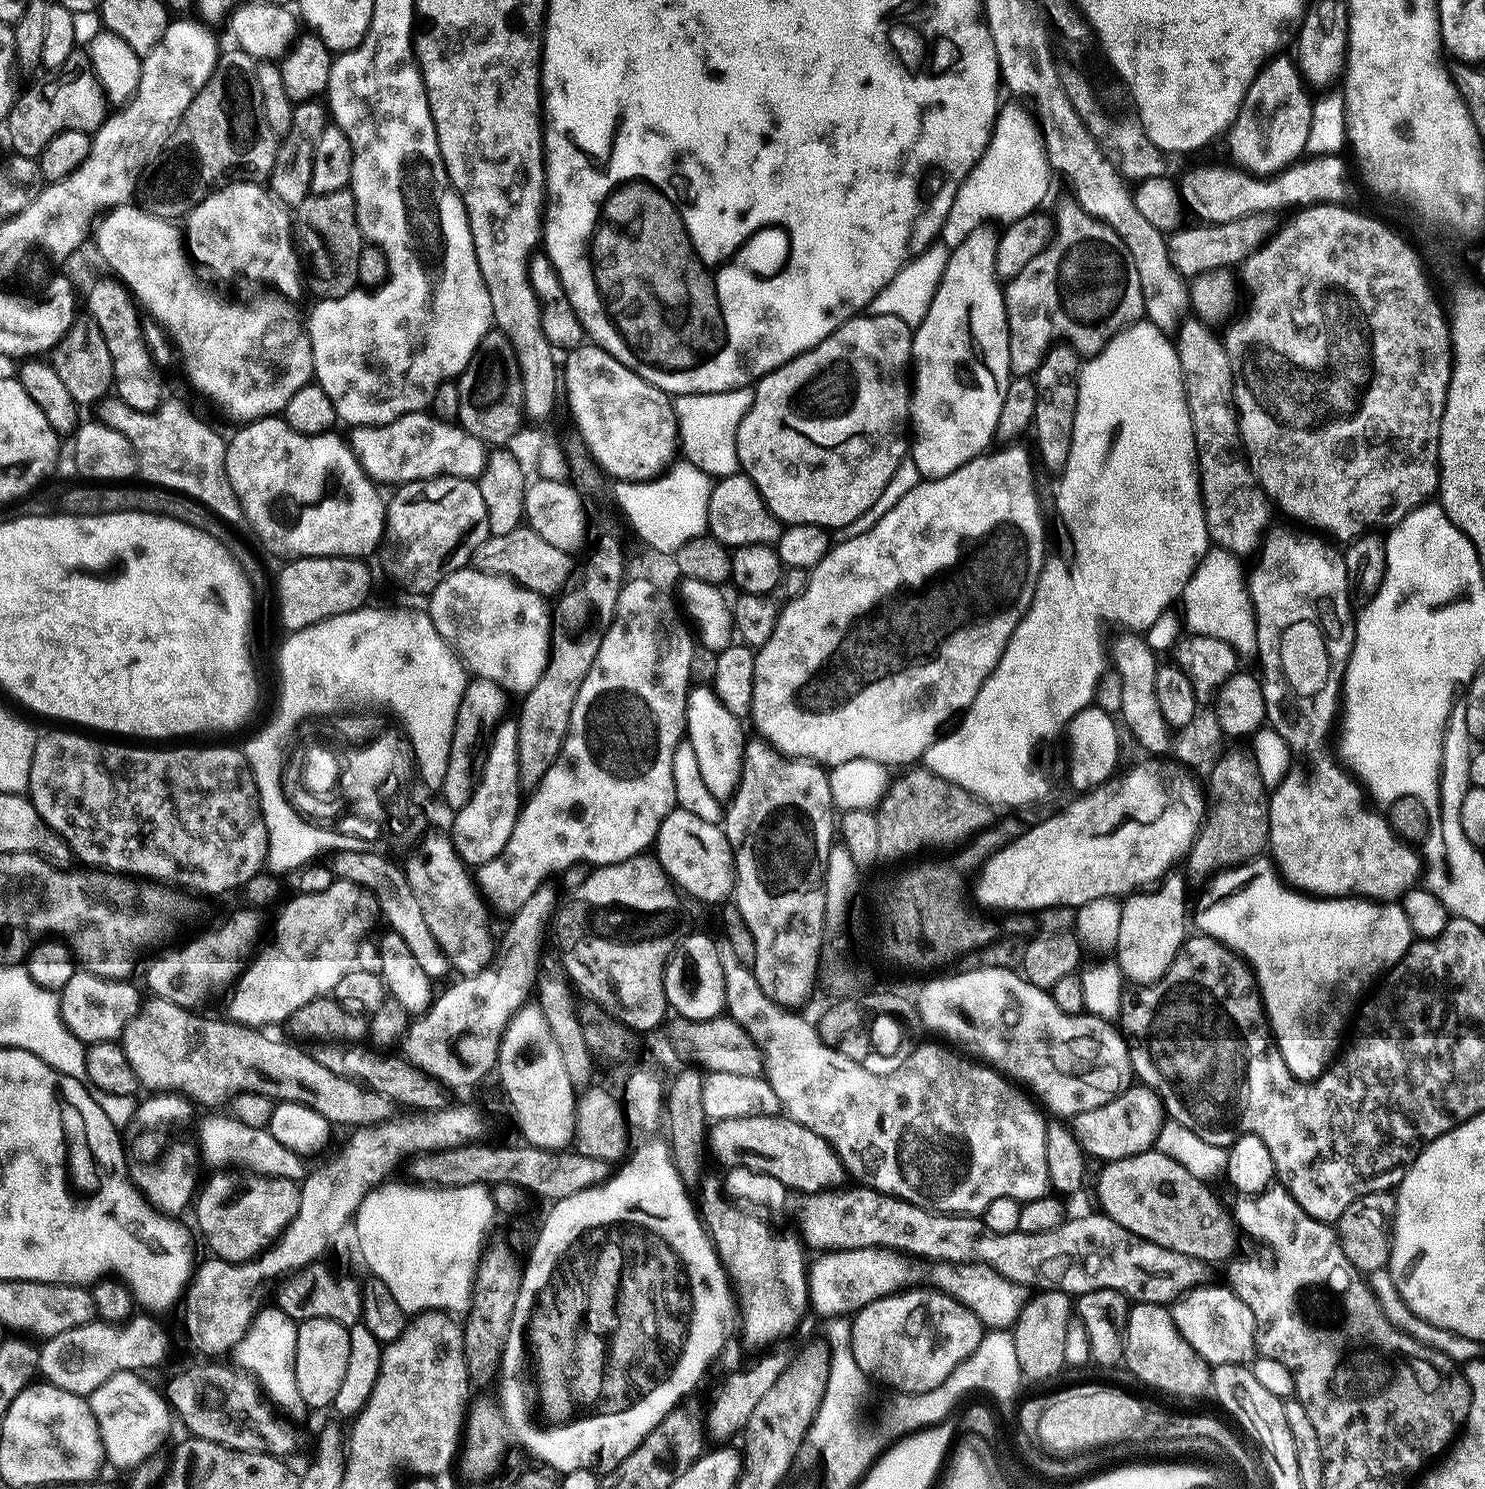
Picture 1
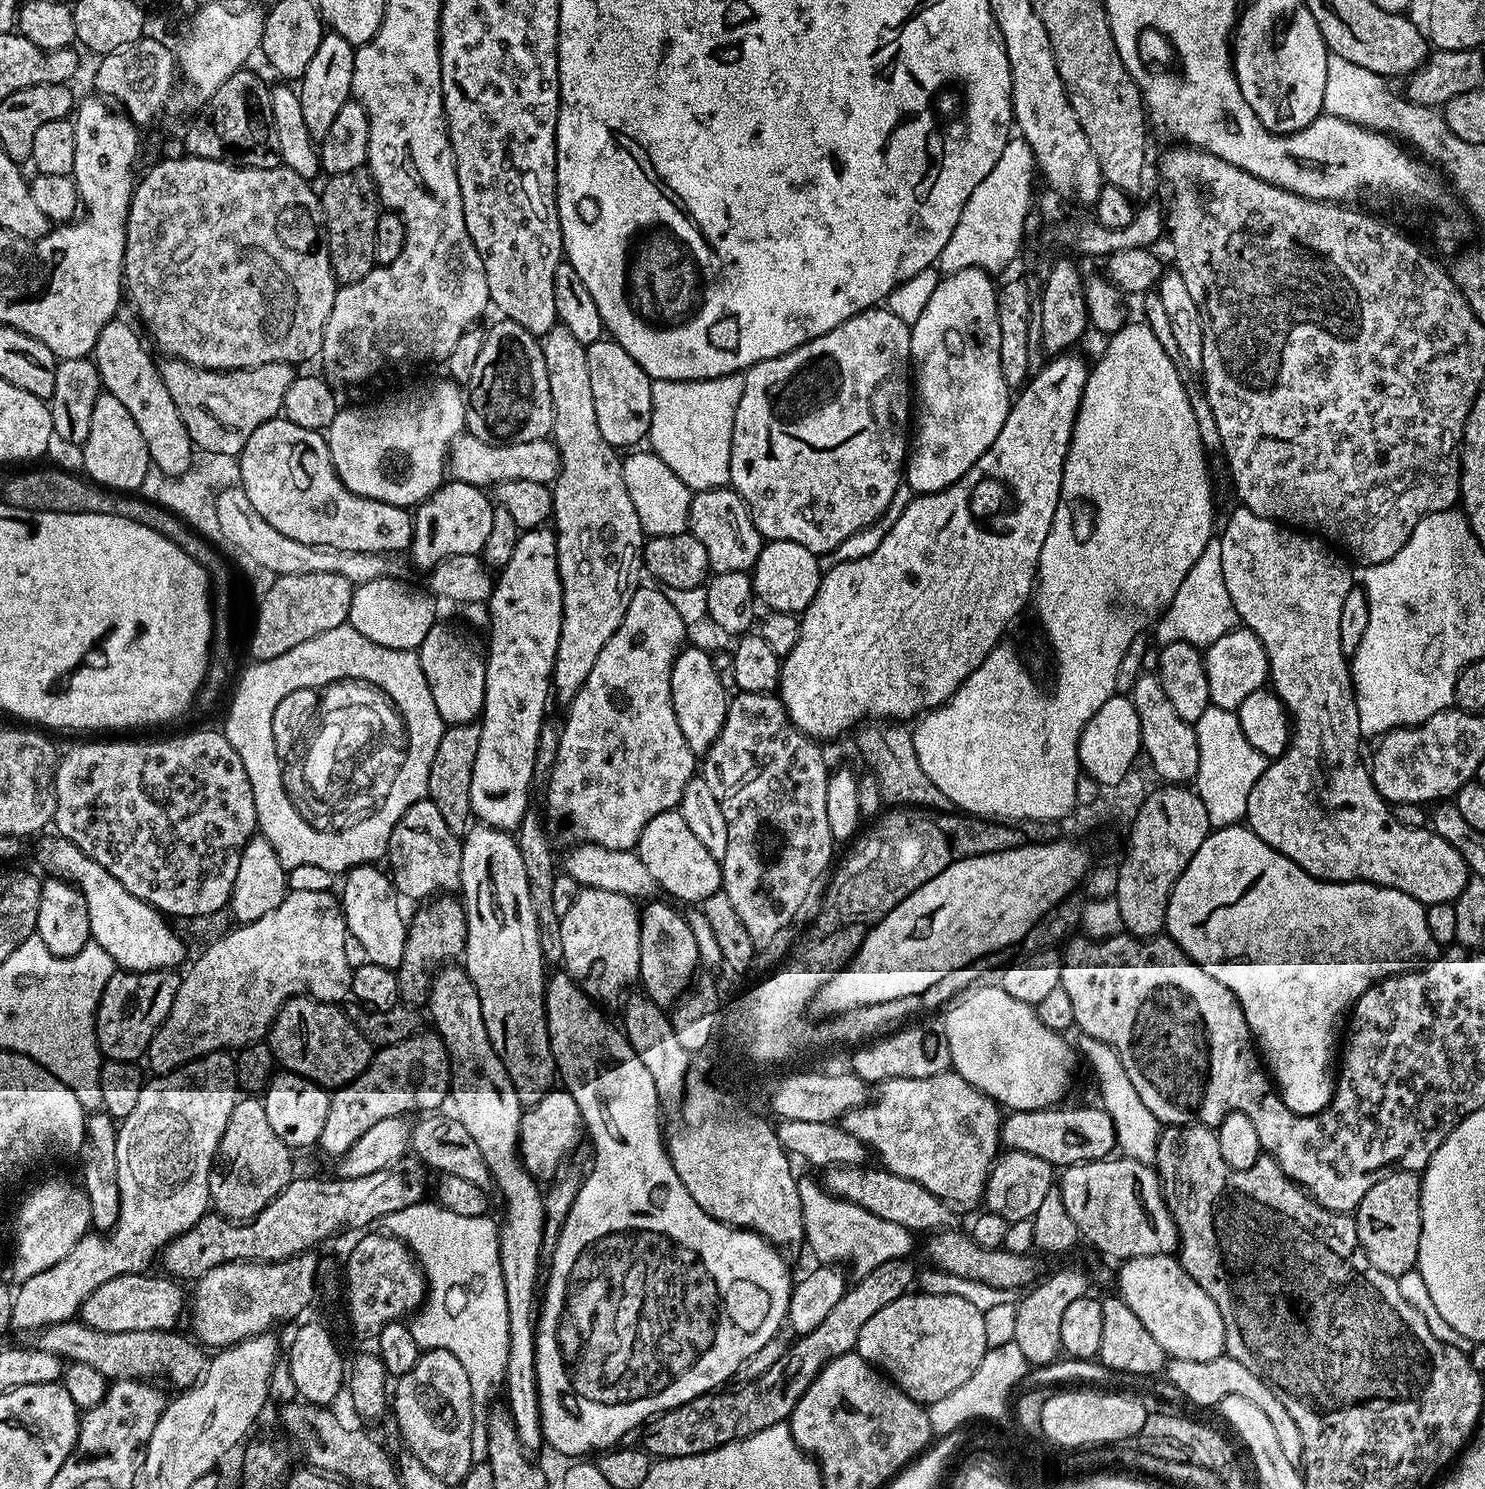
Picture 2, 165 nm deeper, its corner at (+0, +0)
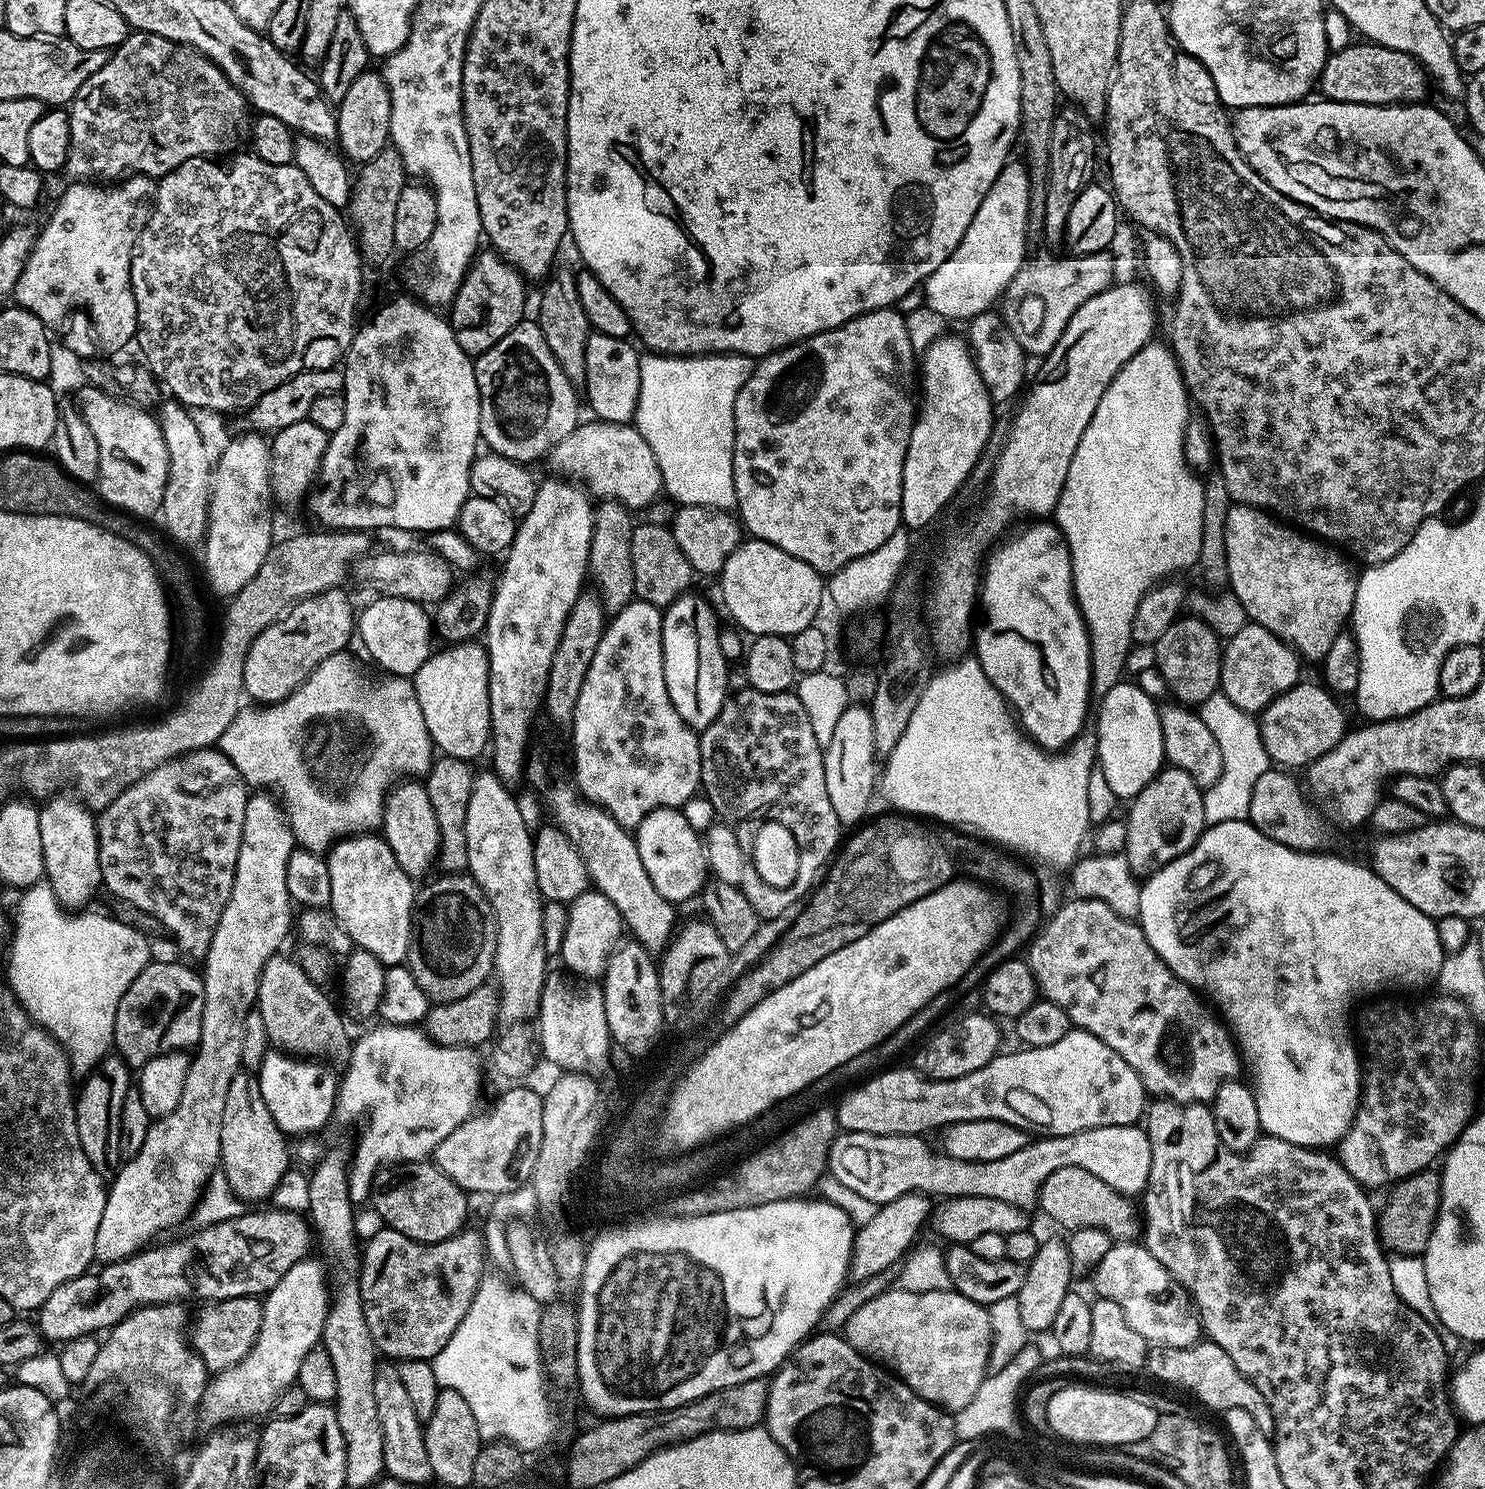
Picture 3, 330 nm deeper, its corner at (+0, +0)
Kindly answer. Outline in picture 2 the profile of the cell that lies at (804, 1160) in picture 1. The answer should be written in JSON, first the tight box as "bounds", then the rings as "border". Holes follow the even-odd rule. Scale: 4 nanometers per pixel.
{"bounds":[823,1166,957,1234],"border":[[[837,1166],[827,1169],[823,1173],[823,1188],[830,1195],[844,1199],[846,1202],[856,1203],[864,1210],[868,1210],[870,1214],[877,1215],[878,1218],[908,1228],[913,1234],[920,1234],[920,1232],[931,1234],[951,1229],[955,1225],[952,1223],[955,1222],[957,1213],[954,1211],[953,1205],[930,1194],[930,1190],[926,1190],[926,1186],[922,1186],[910,1178],[902,1178],[883,1166],[868,1167]]]}

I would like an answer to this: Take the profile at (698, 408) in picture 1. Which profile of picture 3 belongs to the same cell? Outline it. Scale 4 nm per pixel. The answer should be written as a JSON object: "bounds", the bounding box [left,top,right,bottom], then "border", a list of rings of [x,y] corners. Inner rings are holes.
{"bounds":[634,354,753,510],"border":[[[644,354],[640,357],[640,393],[634,427],[640,431],[662,470],[664,492],[680,506],[702,506],[732,510],[736,507],[732,455],[734,454],[734,402],[742,386],[752,376],[753,357],[735,354],[707,356],[662,356]]]}

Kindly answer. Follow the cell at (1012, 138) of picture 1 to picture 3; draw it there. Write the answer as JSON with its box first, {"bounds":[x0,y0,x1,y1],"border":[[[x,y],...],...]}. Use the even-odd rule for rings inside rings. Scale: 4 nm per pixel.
{"bounds":[922,160,1032,320],"border":[[[1010,160],[1005,164],[994,185],[969,229],[962,236],[962,242],[954,250],[954,254],[934,270],[922,285],[924,305],[927,311],[948,320],[977,319],[991,305],[1004,295],[1008,284],[1023,268],[1026,256],[1026,240],[1030,238],[1028,231],[1029,198],[1032,185],[1029,167],[1023,162]]]}

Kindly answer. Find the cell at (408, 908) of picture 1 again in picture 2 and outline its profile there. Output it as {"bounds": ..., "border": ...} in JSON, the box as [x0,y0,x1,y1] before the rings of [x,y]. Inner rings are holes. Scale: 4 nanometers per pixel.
{"bounds":[426,966,545,1454],"border":[[[445,966],[440,969],[432,978],[432,989],[428,995],[428,1003],[426,1005],[427,1011],[432,1011],[432,1020],[435,1031],[438,1033],[444,1045],[448,1048],[448,1058],[452,1062],[452,1086],[450,1089],[450,1104],[456,1107],[454,1116],[460,1120],[461,1124],[466,1126],[466,1131],[478,1142],[478,1147],[485,1158],[486,1166],[489,1168],[489,1174],[492,1176],[492,1183],[496,1188],[500,1187],[500,1196],[504,1199],[504,1221],[501,1219],[498,1224],[498,1231],[500,1234],[500,1265],[502,1266],[502,1282],[506,1286],[506,1308],[508,1310],[508,1317],[510,1318],[510,1354],[506,1360],[506,1374],[504,1375],[504,1383],[502,1385],[503,1391],[508,1391],[508,1401],[506,1407],[508,1412],[512,1415],[512,1421],[516,1427],[516,1433],[520,1439],[520,1444],[524,1447],[525,1452],[535,1454],[539,1450],[540,1444],[545,1443],[544,1432],[540,1429],[540,1399],[536,1390],[536,1326],[537,1315],[535,1312],[538,1308],[538,1284],[536,1288],[536,1279],[540,1276],[540,1254],[545,1251],[543,1244],[543,1230],[544,1230],[544,1196],[542,1195],[542,1188],[539,1188],[537,1181],[531,1176],[526,1169],[524,1169],[524,1161],[520,1159],[520,1118],[522,1115],[522,1101],[520,1093],[517,1092],[514,1082],[510,1078],[510,1074],[506,1074],[506,1066],[502,1066],[502,1058],[498,1058],[498,1054],[494,1050],[494,1046],[488,1037],[486,1030],[486,1022],[482,1022],[482,1002],[478,998],[478,990],[474,990],[474,982],[460,966]]]}

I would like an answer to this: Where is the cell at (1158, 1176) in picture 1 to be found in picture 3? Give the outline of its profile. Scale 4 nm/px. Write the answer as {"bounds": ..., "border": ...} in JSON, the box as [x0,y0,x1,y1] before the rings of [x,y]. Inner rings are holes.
{"bounds":[1038,1168,1142,1242],"border":[[[1067,1168],[1054,1170],[1046,1182],[1042,1182],[1042,1190],[1038,1201],[1039,1211],[1044,1211],[1056,1224],[1067,1230],[1078,1228],[1097,1228],[1116,1242],[1132,1242],[1137,1239],[1142,1228],[1142,1220],[1129,1197],[1116,1192],[1102,1178],[1094,1178],[1086,1170]]]}

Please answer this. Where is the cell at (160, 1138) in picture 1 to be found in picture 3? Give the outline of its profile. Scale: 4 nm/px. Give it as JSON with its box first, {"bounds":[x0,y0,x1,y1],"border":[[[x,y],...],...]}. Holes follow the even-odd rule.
{"bounds":[94,790,294,1262],"border":[[[260,790],[255,794],[249,795],[246,802],[246,812],[244,814],[244,821],[242,822],[242,842],[238,846],[238,862],[234,870],[234,882],[230,890],[230,898],[226,902],[226,906],[222,910],[222,914],[218,918],[216,928],[212,932],[210,938],[210,946],[208,953],[202,958],[204,964],[204,972],[202,971],[202,979],[204,981],[204,1001],[202,1002],[202,1022],[200,1023],[200,1038],[194,1048],[194,1055],[191,1057],[188,1065],[188,1073],[186,1074],[186,1082],[182,1094],[178,1098],[178,1104],[174,1106],[174,1110],[165,1116],[153,1119],[148,1126],[148,1133],[142,1142],[142,1148],[138,1150],[133,1156],[127,1157],[119,1165],[118,1171],[115,1173],[116,1181],[111,1181],[108,1188],[108,1197],[106,1198],[106,1206],[102,1210],[102,1222],[98,1222],[98,1232],[96,1234],[96,1250],[94,1253],[95,1259],[100,1262],[111,1262],[114,1260],[123,1260],[126,1256],[131,1256],[139,1251],[148,1242],[151,1236],[156,1235],[162,1231],[163,1228],[168,1228],[171,1224],[176,1224],[184,1215],[186,1217],[196,1207],[197,1200],[207,1182],[208,1177],[212,1176],[217,1171],[220,1162],[220,1139],[222,1138],[222,1110],[226,1110],[226,1090],[230,1090],[230,1082],[236,1077],[237,1072],[241,1071],[242,1065],[240,1059],[242,1058],[242,1034],[244,1033],[244,1019],[246,1014],[253,1007],[256,991],[260,985],[260,974],[264,969],[264,964],[269,957],[277,955],[280,943],[288,936],[288,927],[290,929],[294,924],[293,903],[289,899],[287,892],[287,858],[290,857],[294,851],[294,841],[292,832],[288,829],[288,822],[284,815],[284,809],[275,799],[272,800],[267,791]]]}

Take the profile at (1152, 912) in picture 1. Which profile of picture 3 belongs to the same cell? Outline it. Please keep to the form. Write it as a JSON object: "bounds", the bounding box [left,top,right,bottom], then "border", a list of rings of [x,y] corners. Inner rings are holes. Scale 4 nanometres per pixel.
{"bounds":[1122,766,1204,878],"border":[[[1168,766],[1157,773],[1127,805],[1126,840],[1122,851],[1130,870],[1147,878],[1174,858],[1186,854],[1204,833],[1204,792],[1184,770]]]}

